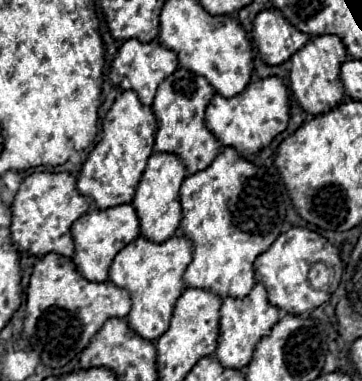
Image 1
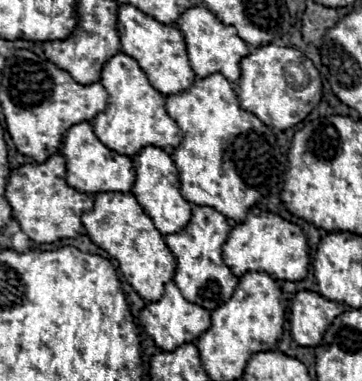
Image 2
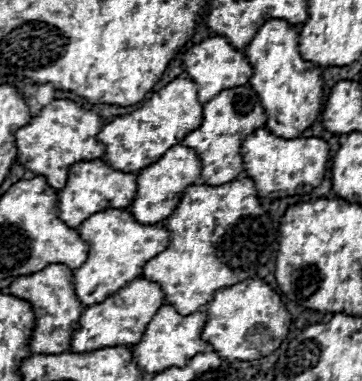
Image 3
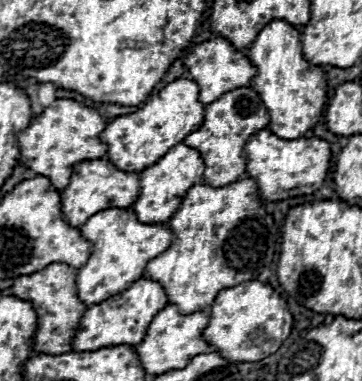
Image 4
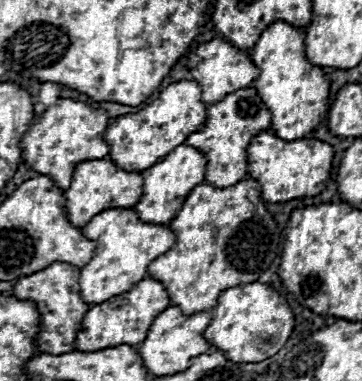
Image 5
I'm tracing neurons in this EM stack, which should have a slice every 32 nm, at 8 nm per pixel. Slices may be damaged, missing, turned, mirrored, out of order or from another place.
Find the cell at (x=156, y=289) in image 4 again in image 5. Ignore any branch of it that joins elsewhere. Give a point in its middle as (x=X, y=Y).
(x=126, y=319)

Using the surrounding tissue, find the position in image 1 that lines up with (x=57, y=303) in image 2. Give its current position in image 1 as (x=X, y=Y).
(x=35, y=111)

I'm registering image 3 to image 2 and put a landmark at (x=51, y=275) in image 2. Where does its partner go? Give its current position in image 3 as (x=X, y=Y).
(x=83, y=71)

